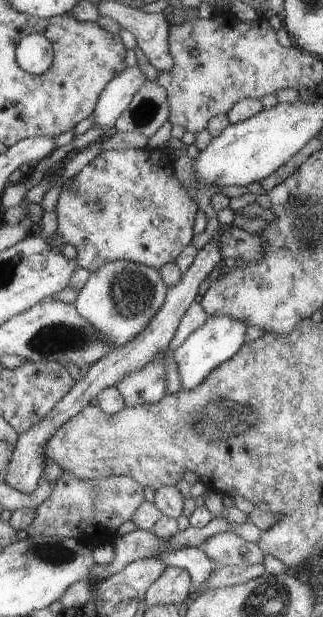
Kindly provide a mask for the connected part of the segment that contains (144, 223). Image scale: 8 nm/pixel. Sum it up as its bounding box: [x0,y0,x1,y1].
[55,149,198,272]

